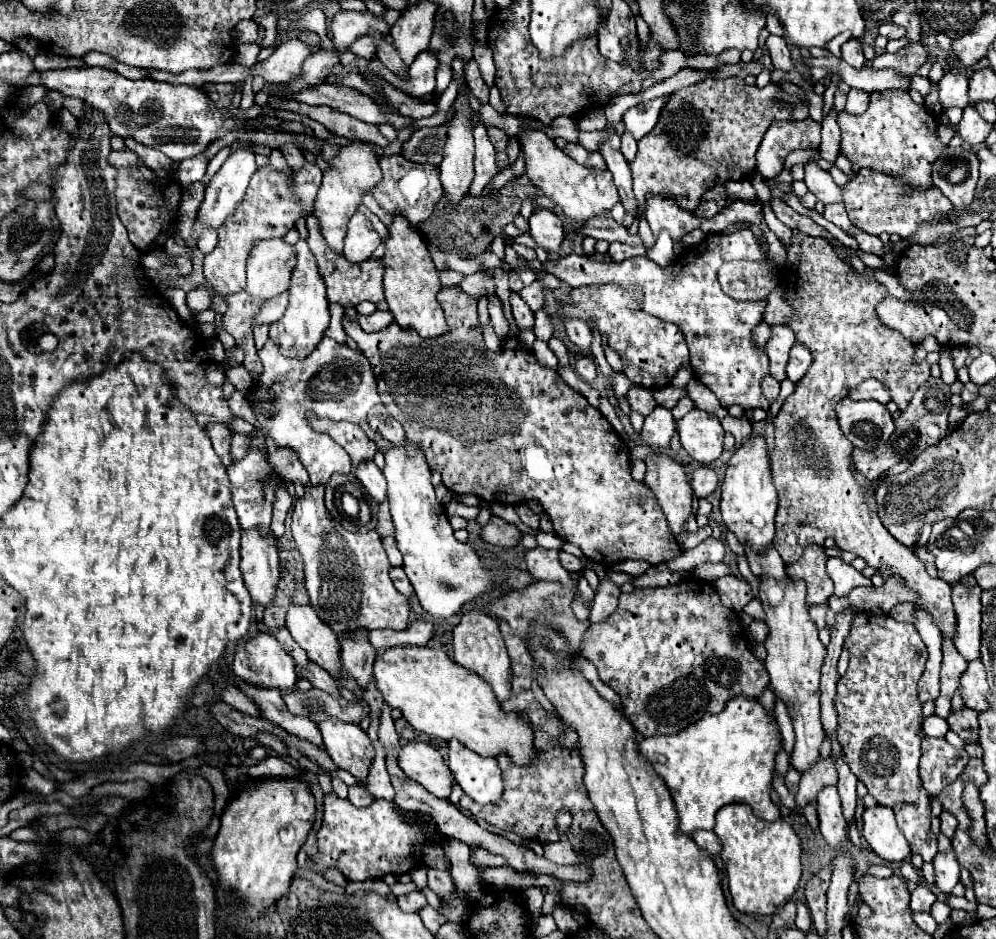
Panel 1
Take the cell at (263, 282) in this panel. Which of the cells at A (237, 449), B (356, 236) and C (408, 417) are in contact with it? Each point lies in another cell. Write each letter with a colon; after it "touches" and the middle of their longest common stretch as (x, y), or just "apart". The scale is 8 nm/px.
A: apart
B: apart
C: apart

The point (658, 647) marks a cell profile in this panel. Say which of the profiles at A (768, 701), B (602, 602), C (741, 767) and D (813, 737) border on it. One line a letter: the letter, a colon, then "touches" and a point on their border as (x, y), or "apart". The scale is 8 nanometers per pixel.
A: touches (762, 692)
B: touches (610, 614)
C: touches (701, 717)
D: touches (767, 673)

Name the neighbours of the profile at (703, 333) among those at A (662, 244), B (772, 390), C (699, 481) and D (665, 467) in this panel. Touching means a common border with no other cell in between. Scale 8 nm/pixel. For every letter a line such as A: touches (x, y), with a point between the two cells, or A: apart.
A: touches (657, 263)
B: touches (762, 390)
C: apart
D: apart

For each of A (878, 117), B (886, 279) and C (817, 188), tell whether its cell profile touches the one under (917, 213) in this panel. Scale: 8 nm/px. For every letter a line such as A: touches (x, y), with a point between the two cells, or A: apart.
A: touches (882, 173)
B: apart
C: touches (842, 195)

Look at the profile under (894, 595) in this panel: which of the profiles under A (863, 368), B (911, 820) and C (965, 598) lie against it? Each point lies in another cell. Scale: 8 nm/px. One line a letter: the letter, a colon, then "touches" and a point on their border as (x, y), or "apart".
A: touches (907, 584)
B: touches (871, 611)
C: apart

